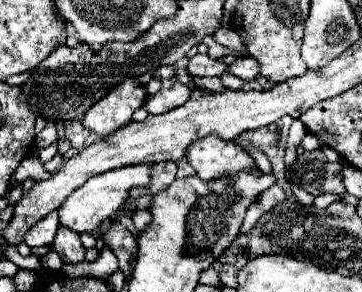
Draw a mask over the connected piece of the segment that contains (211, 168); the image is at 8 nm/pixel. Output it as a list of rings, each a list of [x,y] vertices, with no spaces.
[[[200,138],[192,142],[186,158],[204,182],[232,178],[234,174],[258,168],[254,158],[240,144],[222,138]]]

